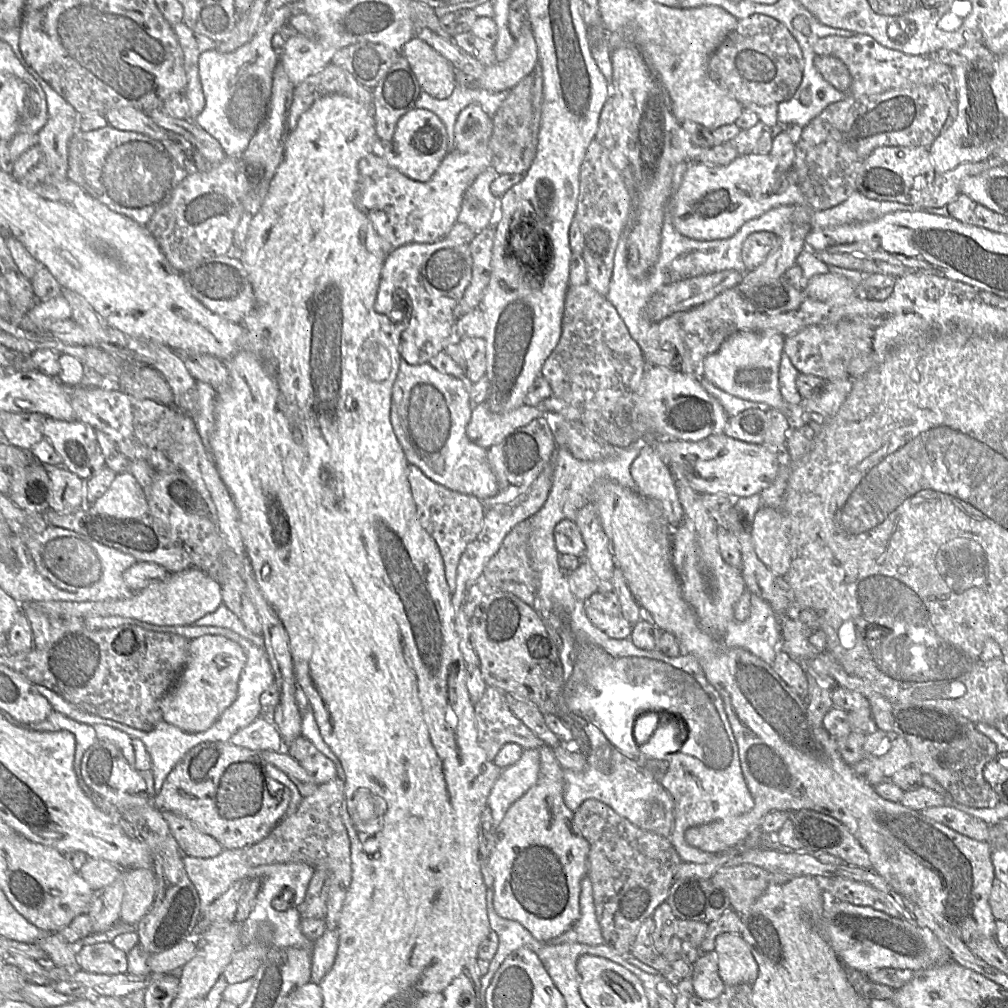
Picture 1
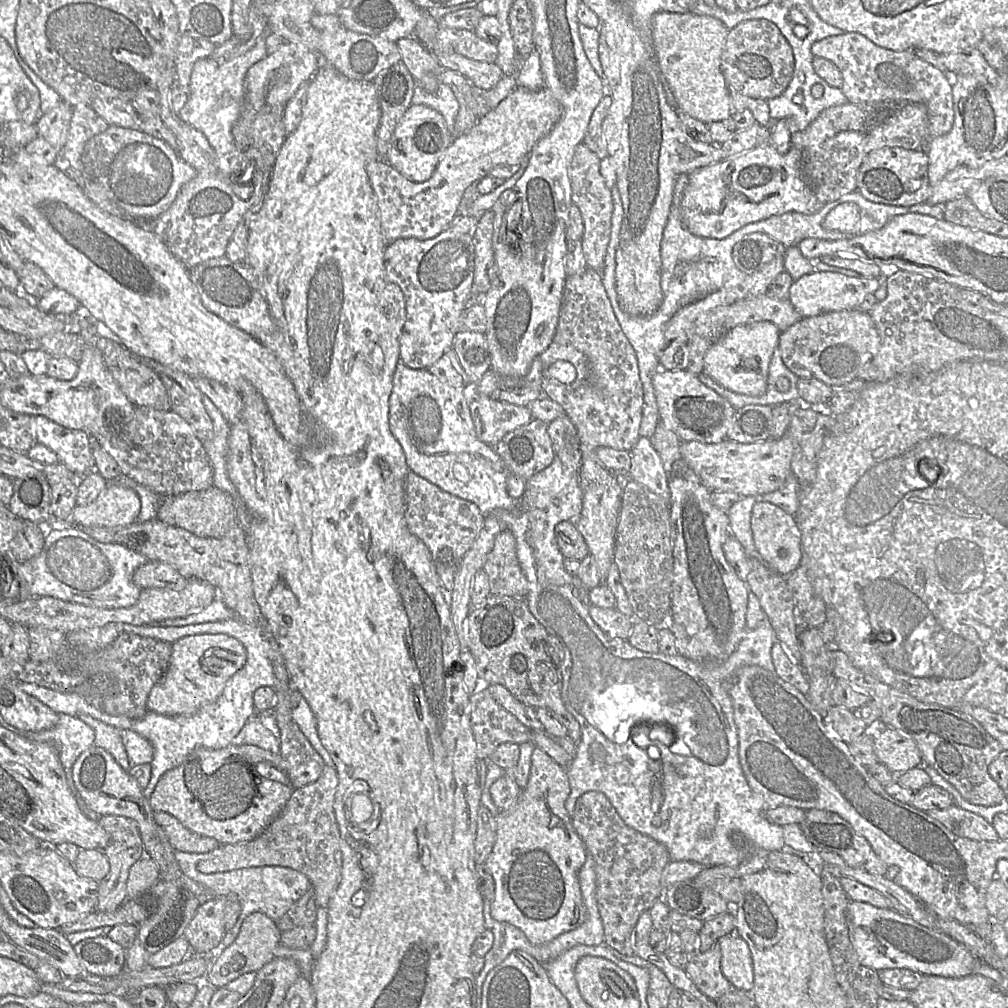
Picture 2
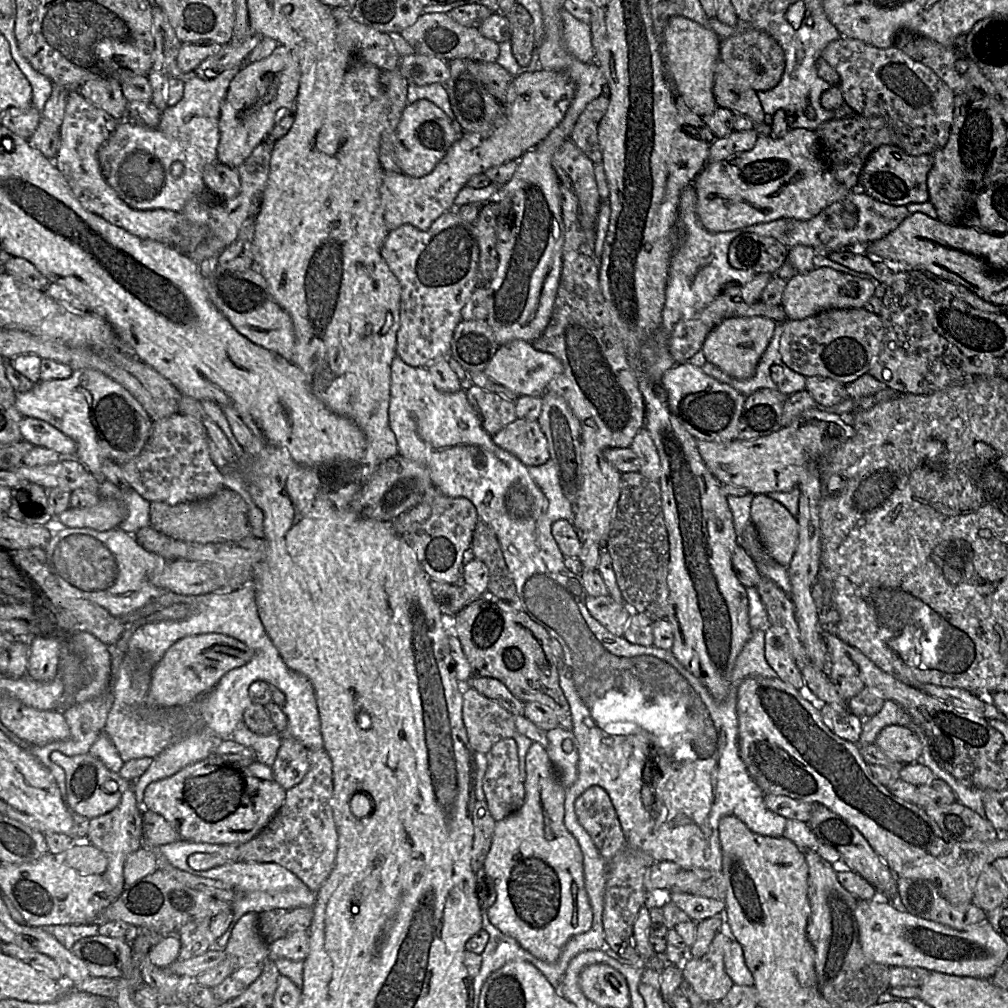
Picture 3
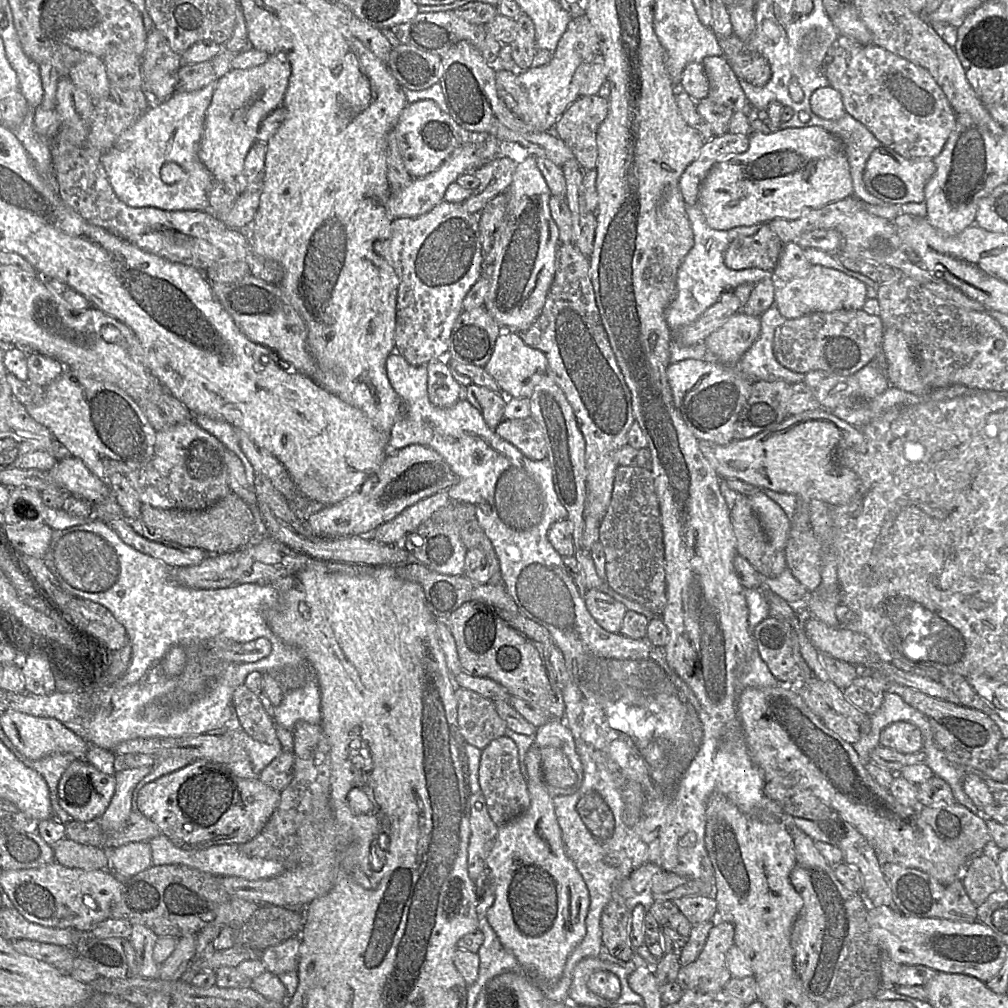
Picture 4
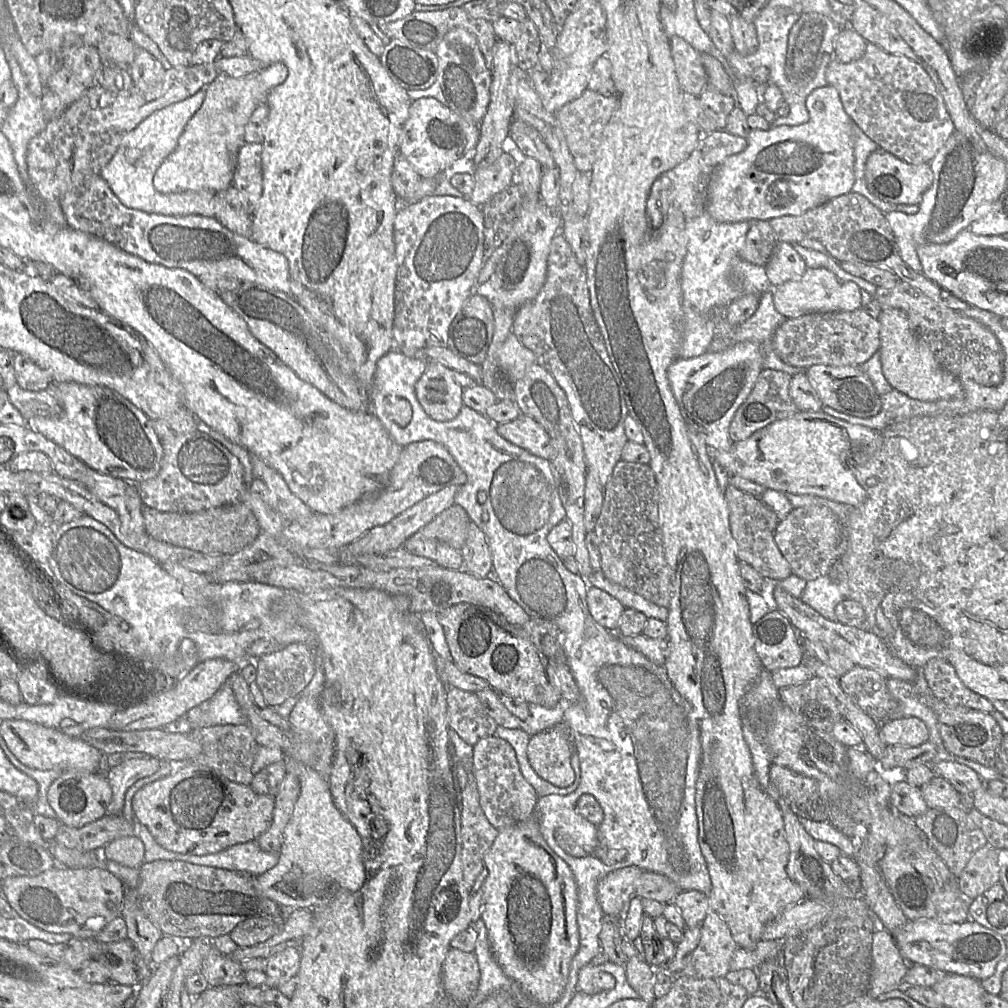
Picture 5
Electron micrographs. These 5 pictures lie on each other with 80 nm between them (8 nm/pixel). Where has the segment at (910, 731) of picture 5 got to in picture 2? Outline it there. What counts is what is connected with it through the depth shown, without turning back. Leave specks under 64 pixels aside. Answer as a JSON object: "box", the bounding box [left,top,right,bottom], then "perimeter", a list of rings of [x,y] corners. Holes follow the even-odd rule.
{"box":[873,724,922,776],"perimeter":[[[882,724],[882,728],[873,736],[878,761],[896,776],[922,766],[920,751],[908,735]]]}

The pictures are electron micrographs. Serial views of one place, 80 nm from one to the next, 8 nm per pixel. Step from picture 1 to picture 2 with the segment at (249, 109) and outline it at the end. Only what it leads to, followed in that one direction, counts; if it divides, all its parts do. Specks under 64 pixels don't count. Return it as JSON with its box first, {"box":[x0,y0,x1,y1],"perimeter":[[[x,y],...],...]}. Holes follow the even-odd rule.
{"box":[178,30,267,157],"perimeter":[[[267,30],[257,40],[254,47],[241,56],[218,64],[210,57],[198,60],[192,70],[187,101],[179,111],[178,117],[200,131],[209,141],[216,155],[227,157],[236,152],[232,127],[238,120],[244,104],[245,77],[249,68],[267,55]]]}

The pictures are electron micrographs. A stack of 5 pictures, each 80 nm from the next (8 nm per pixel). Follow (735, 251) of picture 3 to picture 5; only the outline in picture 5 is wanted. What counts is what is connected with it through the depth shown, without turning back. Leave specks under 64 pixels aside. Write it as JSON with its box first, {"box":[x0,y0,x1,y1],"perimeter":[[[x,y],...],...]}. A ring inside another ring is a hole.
{"box":[739,220,779,267],"perimeter":[[[752,220],[739,255],[745,261],[765,267],[779,242],[767,220]]]}

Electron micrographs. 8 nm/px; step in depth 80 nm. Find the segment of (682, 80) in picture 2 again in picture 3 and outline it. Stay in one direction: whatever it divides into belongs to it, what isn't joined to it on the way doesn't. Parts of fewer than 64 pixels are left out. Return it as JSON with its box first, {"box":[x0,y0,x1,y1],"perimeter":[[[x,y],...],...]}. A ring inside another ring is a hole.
{"box":[662,16,721,117],"perimeter":[[[683,16],[671,17],[664,29],[662,62],[673,76],[686,105],[700,117],[712,114],[719,107],[713,95],[713,86],[715,67],[720,60],[720,44],[721,39],[714,31]]]}

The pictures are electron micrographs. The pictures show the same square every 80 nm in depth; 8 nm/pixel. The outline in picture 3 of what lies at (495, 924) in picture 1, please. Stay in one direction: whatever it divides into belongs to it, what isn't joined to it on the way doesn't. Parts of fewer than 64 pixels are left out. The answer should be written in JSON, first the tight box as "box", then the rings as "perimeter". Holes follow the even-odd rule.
{"box":[473,911,533,1004],"perimeter":[[[482,911],[482,929],[488,932],[489,941],[481,954],[479,973],[473,978],[474,1003],[479,1004],[481,988],[494,971],[513,960],[533,962],[531,954],[512,937],[491,924],[487,911]]]}

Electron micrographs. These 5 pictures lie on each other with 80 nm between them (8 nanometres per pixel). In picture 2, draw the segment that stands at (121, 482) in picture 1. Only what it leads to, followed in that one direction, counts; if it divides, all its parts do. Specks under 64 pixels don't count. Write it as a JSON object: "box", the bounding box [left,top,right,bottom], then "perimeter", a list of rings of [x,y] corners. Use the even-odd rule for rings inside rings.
{"box":[70,484,141,527],"perimeter":[[[108,484],[95,501],[76,506],[70,521],[77,527],[124,527],[136,522],[141,509],[139,495],[131,488]]]}

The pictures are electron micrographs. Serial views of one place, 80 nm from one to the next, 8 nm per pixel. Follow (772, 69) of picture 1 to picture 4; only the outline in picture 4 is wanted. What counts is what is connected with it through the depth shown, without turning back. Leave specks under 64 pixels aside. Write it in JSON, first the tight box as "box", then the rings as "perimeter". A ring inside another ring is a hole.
{"box":[726,51,771,86],"perimeter":[[[742,51],[726,58],[738,79],[755,86],[764,86],[771,78],[771,68],[765,57],[755,51]]]}

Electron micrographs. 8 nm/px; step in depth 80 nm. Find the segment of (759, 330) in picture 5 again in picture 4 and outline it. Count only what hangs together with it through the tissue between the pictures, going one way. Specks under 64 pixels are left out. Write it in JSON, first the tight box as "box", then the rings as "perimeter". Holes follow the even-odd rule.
{"box":[735,303,804,385],"perimeter":[[[775,303],[760,316],[759,337],[735,366],[741,377],[752,383],[783,380],[793,385],[804,381],[804,373],[794,372],[782,366],[773,352],[775,330],[786,320]]]}

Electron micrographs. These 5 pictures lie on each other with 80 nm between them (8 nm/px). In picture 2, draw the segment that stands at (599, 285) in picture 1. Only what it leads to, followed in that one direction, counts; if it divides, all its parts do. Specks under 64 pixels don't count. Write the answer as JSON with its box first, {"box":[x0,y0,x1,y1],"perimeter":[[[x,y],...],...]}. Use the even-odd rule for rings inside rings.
{"box":[568,144,614,272],"perimeter":[[[584,144],[575,147],[568,175],[572,187],[572,201],[581,213],[584,231],[581,239],[582,251],[587,267],[602,272],[611,238],[612,214],[614,209],[612,191],[600,173],[601,160]]]}

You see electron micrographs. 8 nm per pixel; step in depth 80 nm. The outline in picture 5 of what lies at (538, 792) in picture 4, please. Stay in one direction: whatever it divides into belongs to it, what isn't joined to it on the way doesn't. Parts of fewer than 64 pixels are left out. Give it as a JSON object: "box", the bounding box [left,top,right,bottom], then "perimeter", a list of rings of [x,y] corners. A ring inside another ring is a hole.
{"box":[480,814,579,1005],"perimeter":[[[533,814],[510,827],[499,830],[484,855],[488,875],[484,883],[484,905],[480,919],[485,923],[493,955],[504,974],[539,1005],[550,1005],[562,995],[571,961],[579,947],[577,924],[578,893],[568,864],[546,843]]]}

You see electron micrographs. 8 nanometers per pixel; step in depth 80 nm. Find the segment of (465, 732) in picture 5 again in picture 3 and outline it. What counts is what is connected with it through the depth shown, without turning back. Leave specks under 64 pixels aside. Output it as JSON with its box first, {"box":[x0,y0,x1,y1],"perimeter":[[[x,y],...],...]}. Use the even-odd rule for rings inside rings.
{"box":[462,684,519,754],"perimeter":[[[463,684],[463,691],[462,718],[470,745],[475,751],[486,754],[495,743],[519,734],[514,715],[499,703],[467,684]]]}

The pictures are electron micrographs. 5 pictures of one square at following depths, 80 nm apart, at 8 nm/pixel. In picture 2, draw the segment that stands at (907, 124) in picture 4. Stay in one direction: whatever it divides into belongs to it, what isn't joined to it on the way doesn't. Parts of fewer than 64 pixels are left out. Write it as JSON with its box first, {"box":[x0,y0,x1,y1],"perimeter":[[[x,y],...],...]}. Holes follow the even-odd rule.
{"box":[811,32,954,143],"perimeter":[[[846,32],[819,40],[812,45],[811,51],[814,57],[829,60],[840,70],[843,76],[840,89],[849,103],[870,104],[888,99],[923,103],[927,107],[929,143],[934,138],[945,135],[951,130],[954,122],[953,85],[944,72],[917,57],[913,51],[894,51],[882,48],[864,35],[854,32]]]}

